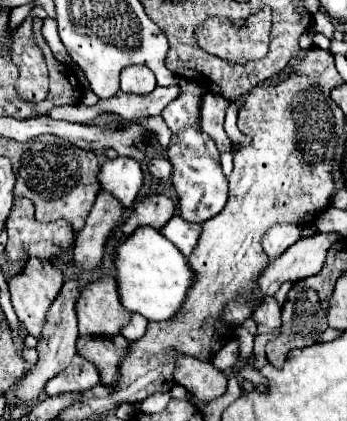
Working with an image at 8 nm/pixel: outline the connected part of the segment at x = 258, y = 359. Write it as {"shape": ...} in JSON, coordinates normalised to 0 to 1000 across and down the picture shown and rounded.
{"shape":[[[807,779],[772,793],[735,798],[729,838],[735,843],[732,872],[741,879],[746,879],[752,872],[758,872],[758,867],[772,862],[769,850],[764,850],[764,822],[775,810],[784,810],[787,805],[798,803],[804,798],[804,791]]]}

